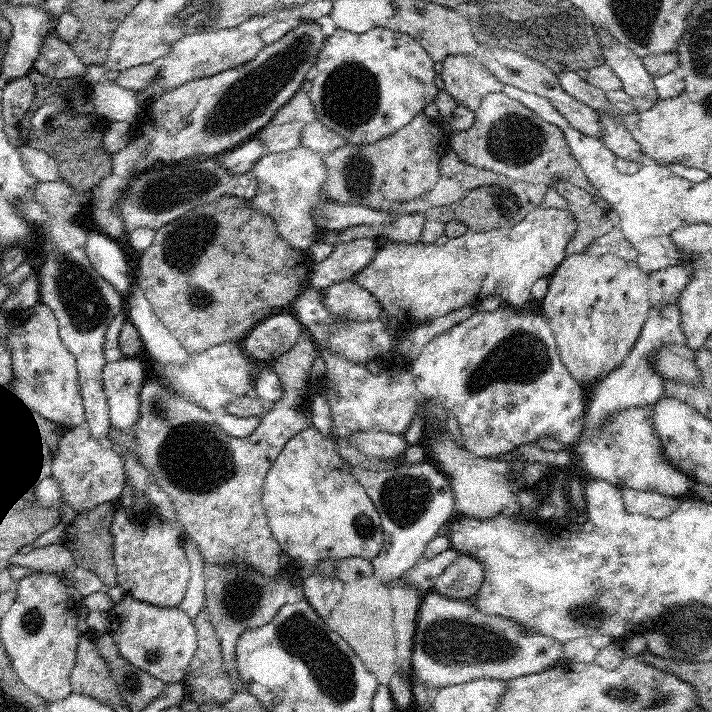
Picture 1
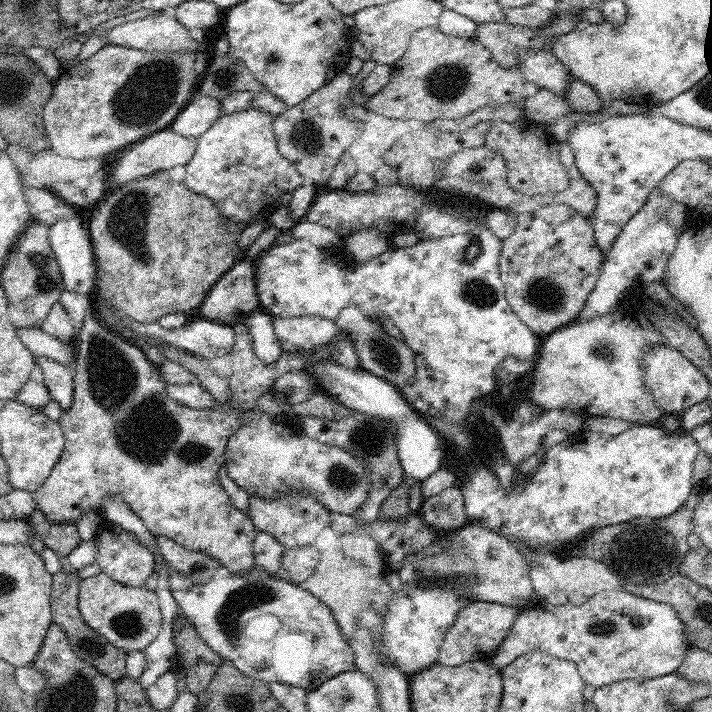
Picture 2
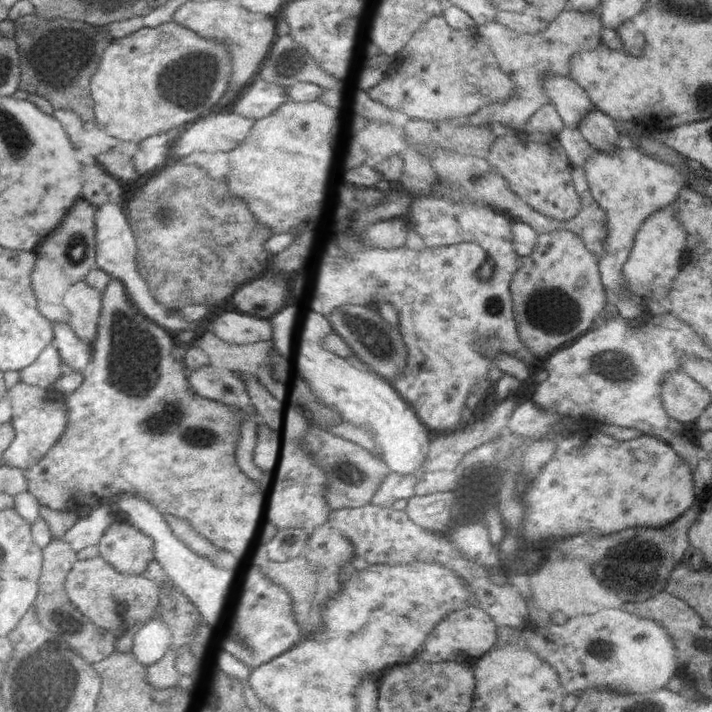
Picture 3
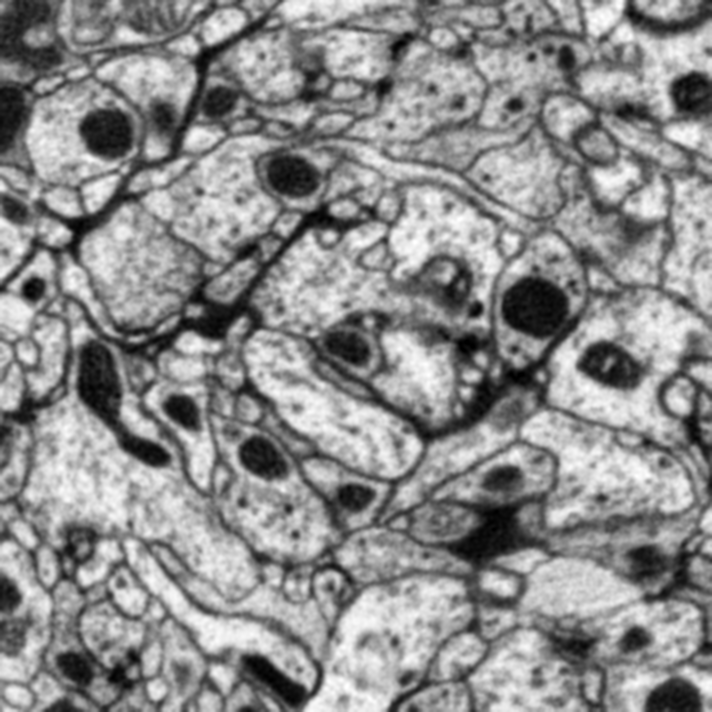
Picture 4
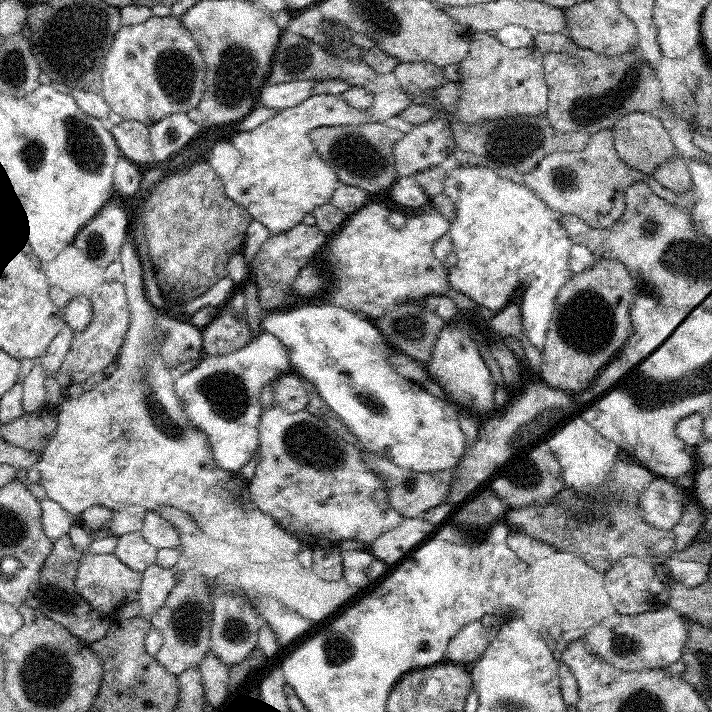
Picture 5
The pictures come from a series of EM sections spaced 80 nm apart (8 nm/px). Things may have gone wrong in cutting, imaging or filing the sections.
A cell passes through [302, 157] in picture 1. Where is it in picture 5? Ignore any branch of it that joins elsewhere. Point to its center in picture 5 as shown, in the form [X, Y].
[280, 178]

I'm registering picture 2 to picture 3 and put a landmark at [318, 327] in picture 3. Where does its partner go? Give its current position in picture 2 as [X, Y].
[326, 334]

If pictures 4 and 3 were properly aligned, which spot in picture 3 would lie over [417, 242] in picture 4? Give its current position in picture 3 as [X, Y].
[444, 225]

